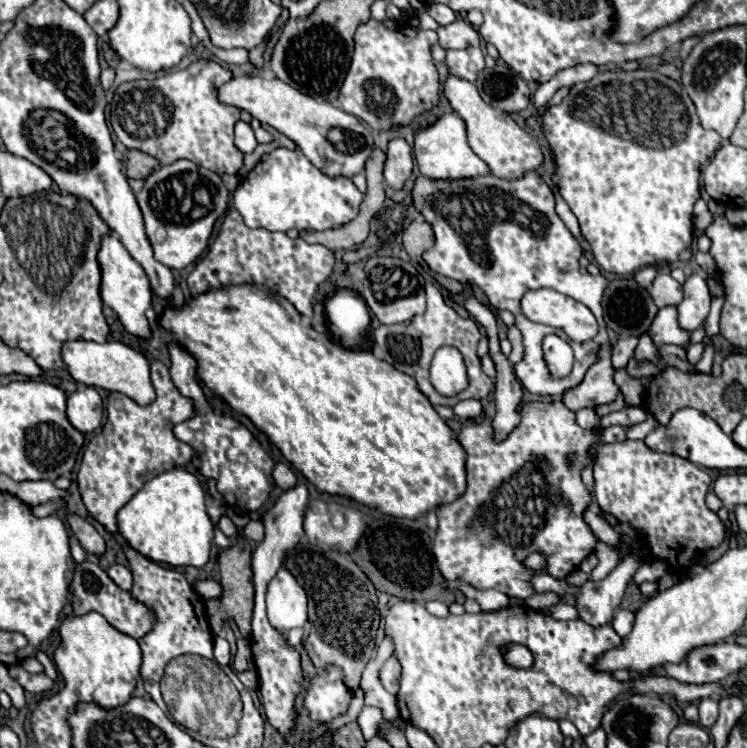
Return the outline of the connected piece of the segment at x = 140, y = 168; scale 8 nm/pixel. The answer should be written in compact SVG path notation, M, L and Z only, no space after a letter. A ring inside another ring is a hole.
M130 149L126 153L126 175L130 179L146 179L154 169L162 167L160 161L156 161L154 157L142 153L142 151L136 151L136 149Z

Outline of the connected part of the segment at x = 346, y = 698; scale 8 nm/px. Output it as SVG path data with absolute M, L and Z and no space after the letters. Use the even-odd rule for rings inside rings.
M330 667L312 681L304 705L310 711L312 719L326 723L346 713L350 699L352 699L352 691L344 685L342 673L336 667Z

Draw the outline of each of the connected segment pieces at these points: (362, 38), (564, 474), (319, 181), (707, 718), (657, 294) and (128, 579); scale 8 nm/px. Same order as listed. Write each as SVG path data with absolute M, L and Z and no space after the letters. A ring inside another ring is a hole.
M370 19L368 23L358 27L354 41L356 41L356 49L352 55L352 65L348 69L348 75L338 95L338 101L344 111L356 115L374 129L388 129L392 125L410 123L416 115L430 111L438 103L440 83L438 83L438 71L430 55L432 43L438 41L434 31L410 29L408 25L404 25L404 33L402 33L398 29L398 23L394 23L394 29L390 29ZM368 81L380 81L392 89L396 97L392 115L380 115L380 113L376 115L376 111L368 107L368 93L364 89Z
M536 401L536 403L530 403L530 405L524 405L520 410L522 420L520 424L504 441L494 441L494 429L492 425L488 423L470 423L470 425L464 425L458 433L458 441L460 445L464 447L466 451L466 479L468 479L468 487L466 491L452 503L444 503L444 505L438 505L436 507L436 515L438 515L438 531L434 535L434 557L436 557L436 565L438 569L442 571L442 575L446 579L464 579L468 585L472 585L474 589L494 589L494 591L500 591L508 597L517 597L519 599L527 599L535 593L534 587L532 587L532 577L536 575L534 569L528 569L524 565L524 561L528 559L528 555L532 553L542 553L546 557L546 567L544 571L540 573L548 573L550 577L554 579L564 579L568 573L572 573L576 567L580 567L580 563L584 561L584 555L590 555L594 551L594 545L596 545L596 537L592 533L592 529L584 523L582 519L582 511L586 509L586 505L592 501L590 499L590 493L588 489L584 487L582 479L580 479L580 469L582 465L586 463L586 451L588 447L596 441L594 433L588 431L588 429L582 429L576 425L574 421L574 413L570 409L566 409L562 405L562 401L550 401L550 403L542 403L542 401ZM574 453L576 455L576 467L568 467L568 461L566 457Z
M278 147L266 153L234 193L234 207L244 217L244 223L270 231L326 231L342 227L358 215L360 201L362 193L350 179L320 173L298 147Z
M702 699L698 709L700 709L700 725L710 729L716 723L716 717L718 717L718 703L712 701L712 699Z
M658 273L648 291L658 307L678 305L682 301L682 285L674 281L668 273Z
M110 565L108 567L108 577L120 587L120 589L130 589L132 587L132 573L124 565Z

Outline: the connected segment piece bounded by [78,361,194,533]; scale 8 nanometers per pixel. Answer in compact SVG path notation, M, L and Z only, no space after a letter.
M152 361L150 374L156 389L156 399L146 407L140 407L138 403L134 403L130 397L122 393L110 393L108 407L106 407L108 411L106 425L86 445L86 451L82 455L82 463L78 469L80 497L88 513L100 525L104 525L108 533L118 533L118 523L116 523L118 511L142 489L142 485L148 479L168 469L182 467L190 463L190 459L194 457L192 447L178 441L172 433L172 427L176 423L190 419L194 415L192 401L180 395L164 363Z

